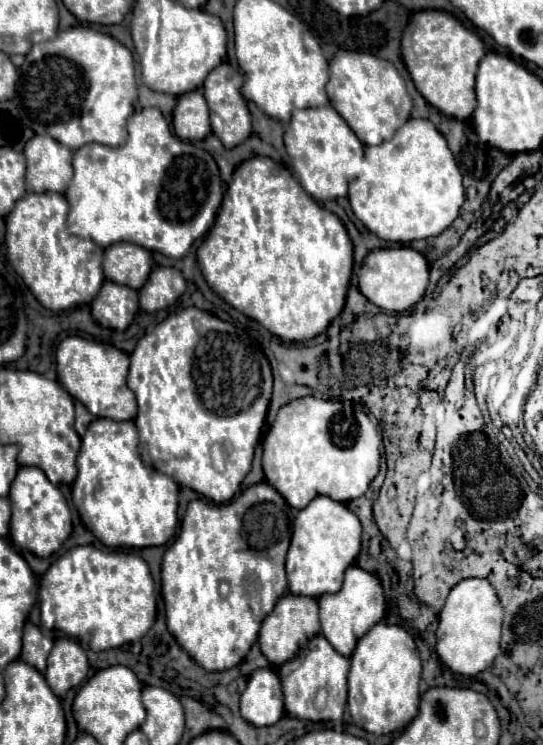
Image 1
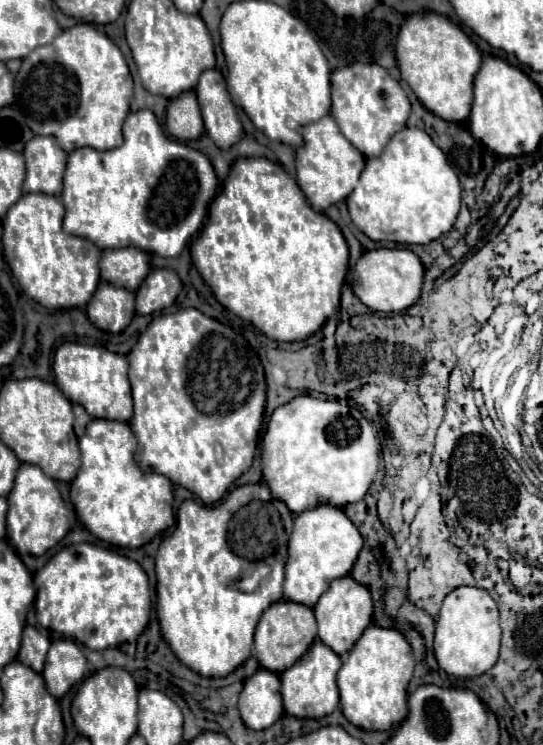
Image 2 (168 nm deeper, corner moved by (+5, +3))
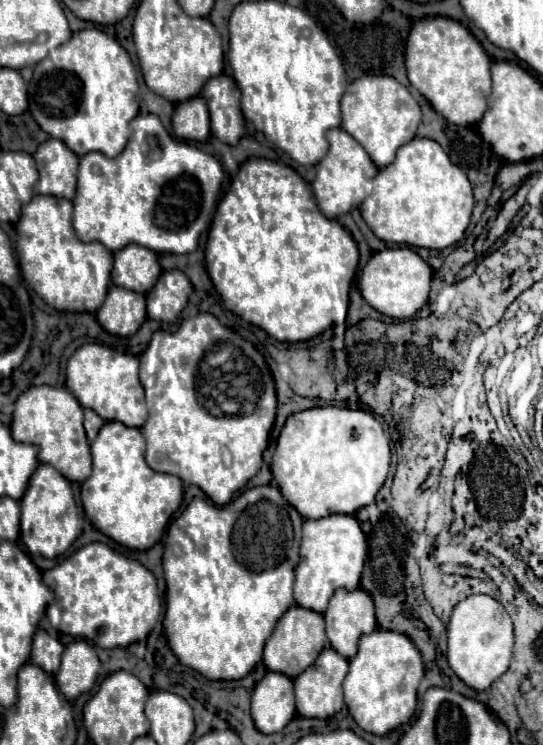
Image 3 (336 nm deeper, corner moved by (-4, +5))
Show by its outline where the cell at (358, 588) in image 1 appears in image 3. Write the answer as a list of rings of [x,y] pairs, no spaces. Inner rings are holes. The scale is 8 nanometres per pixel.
[[[336,590],[324,612],[326,636],[336,652],[354,658],[362,634],[376,630],[372,598],[364,590]]]

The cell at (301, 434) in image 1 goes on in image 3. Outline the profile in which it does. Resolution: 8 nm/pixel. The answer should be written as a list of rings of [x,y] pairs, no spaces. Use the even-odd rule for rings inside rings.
[[[314,406],[312,410],[300,410],[300,414],[290,414],[278,436],[276,452],[274,452],[272,464],[270,464],[272,476],[278,482],[278,488],[284,494],[284,498],[288,498],[288,502],[292,502],[292,506],[296,506],[296,510],[300,510],[300,514],[304,518],[312,518],[312,520],[324,518],[328,514],[356,514],[356,510],[360,510],[362,506],[366,506],[374,500],[376,492],[380,490],[380,486],[384,484],[384,480],[388,476],[388,468],[390,468],[390,444],[382,430],[382,424],[368,410],[352,410],[352,408],[342,408],[342,406]]]

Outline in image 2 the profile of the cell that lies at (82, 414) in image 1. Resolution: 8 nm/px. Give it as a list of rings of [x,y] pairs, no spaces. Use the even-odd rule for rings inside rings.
[[[73,404],[73,414],[75,414],[75,434],[77,434],[77,436],[83,436],[85,426],[89,424],[91,416],[89,416],[89,414],[85,412],[85,408],[79,406],[79,404]]]

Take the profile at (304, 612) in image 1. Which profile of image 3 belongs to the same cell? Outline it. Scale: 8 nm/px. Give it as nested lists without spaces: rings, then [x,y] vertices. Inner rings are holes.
[[[290,606],[278,618],[272,636],[266,640],[264,664],[272,672],[282,672],[282,674],[294,678],[300,672],[304,672],[318,658],[320,650],[324,650],[326,646],[328,646],[328,638],[324,632],[324,616],[314,610],[302,608],[302,606]]]

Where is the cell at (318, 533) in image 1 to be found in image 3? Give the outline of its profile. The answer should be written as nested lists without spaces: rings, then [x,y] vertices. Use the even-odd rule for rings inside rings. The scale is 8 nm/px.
[[[330,514],[318,520],[304,520],[300,562],[296,566],[294,600],[298,606],[324,612],[330,596],[338,588],[354,590],[360,586],[360,574],[366,560],[366,538],[352,514]]]

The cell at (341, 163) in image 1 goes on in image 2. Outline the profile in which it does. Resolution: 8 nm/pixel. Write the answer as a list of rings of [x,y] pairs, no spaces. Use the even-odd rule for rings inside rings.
[[[325,116],[325,118],[321,118],[315,124],[303,126],[303,128],[299,128],[299,132],[305,138],[305,146],[297,148],[297,184],[305,192],[309,204],[313,206],[315,212],[323,212],[323,210],[327,210],[329,206],[333,206],[337,202],[344,202],[347,205],[347,198],[353,192],[353,188],[359,184],[361,172],[365,168],[365,156],[341,134],[341,130],[335,124],[333,116]]]

